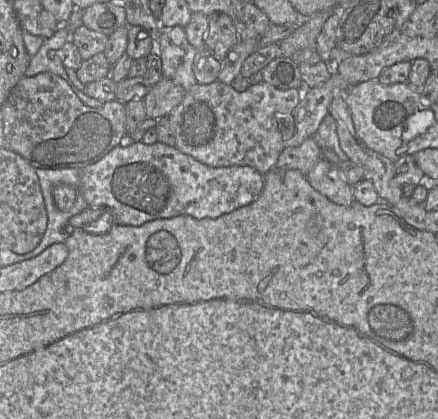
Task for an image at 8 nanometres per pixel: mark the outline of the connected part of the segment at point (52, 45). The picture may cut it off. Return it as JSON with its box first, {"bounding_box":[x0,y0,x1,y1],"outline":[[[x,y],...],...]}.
{"bounding_box":[25,25,79,90],"outline":[[[60,25],[52,37],[45,39],[39,51],[31,57],[25,77],[49,72],[62,78],[69,87],[79,90],[66,74],[61,60],[61,48],[70,40],[71,34],[72,31],[67,25]]]}

